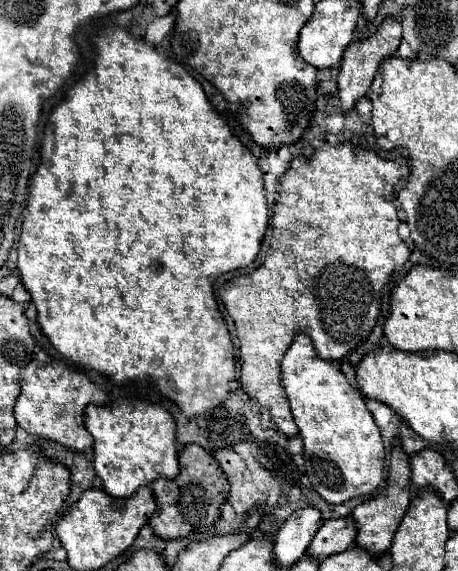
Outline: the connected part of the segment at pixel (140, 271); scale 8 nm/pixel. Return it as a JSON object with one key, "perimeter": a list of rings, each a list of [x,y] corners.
{"perimeter":[[[122,28],[102,30],[94,44],[94,68],[90,68],[86,76],[77,79],[76,84],[67,91],[66,102],[54,108],[44,132],[40,150],[42,160],[30,182],[30,196],[24,210],[22,234],[18,240],[20,278],[32,296],[38,312],[36,320],[42,332],[48,336],[56,352],[66,360],[106,376],[112,384],[152,380],[152,386],[164,398],[170,398],[174,404],[178,404],[186,418],[206,416],[226,400],[230,382],[236,378],[234,346],[214,300],[214,280],[226,272],[248,268],[260,252],[264,234],[268,230],[268,206],[264,198],[262,172],[258,168],[256,156],[212,110],[200,82],[196,82],[186,68],[168,60],[166,56],[160,56],[156,48],[144,40],[134,40]]]}

